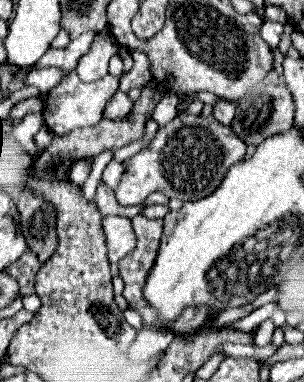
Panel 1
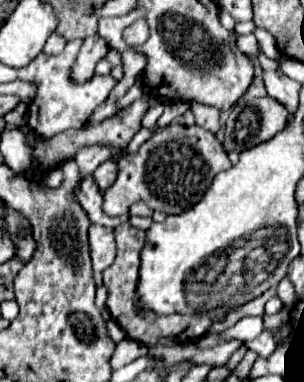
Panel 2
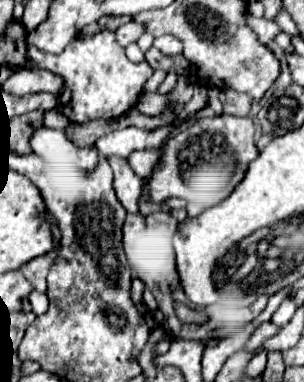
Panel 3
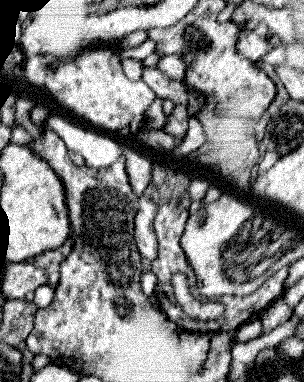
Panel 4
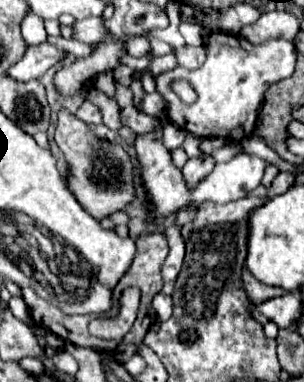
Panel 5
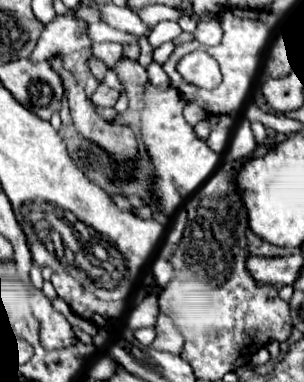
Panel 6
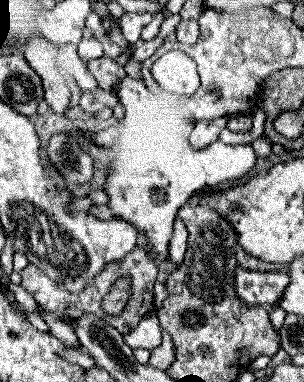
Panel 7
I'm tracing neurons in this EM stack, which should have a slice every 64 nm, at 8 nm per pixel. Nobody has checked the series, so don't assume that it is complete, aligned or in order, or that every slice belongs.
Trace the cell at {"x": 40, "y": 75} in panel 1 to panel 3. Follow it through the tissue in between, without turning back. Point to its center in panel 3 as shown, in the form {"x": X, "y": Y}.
{"x": 24, "y": 82}

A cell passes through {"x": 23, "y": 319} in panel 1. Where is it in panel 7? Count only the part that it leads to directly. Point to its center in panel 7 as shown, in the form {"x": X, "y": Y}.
{"x": 297, "y": 336}

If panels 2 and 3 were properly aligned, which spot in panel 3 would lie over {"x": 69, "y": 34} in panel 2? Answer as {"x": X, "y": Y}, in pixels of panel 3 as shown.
{"x": 101, "y": 25}

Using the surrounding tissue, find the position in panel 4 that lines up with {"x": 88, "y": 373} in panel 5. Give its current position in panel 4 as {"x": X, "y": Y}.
{"x": 222, "y": 354}

